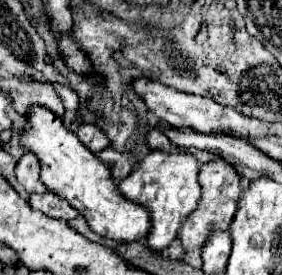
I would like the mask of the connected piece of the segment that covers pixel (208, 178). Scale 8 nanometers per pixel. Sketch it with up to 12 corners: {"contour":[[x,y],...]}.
{"contour":[[225,160],[199,170],[201,200],[179,228],[189,252],[229,230],[241,188]]}

